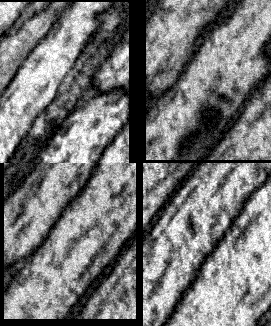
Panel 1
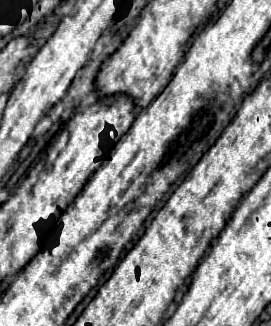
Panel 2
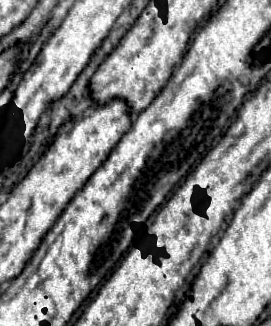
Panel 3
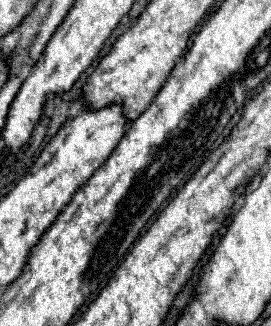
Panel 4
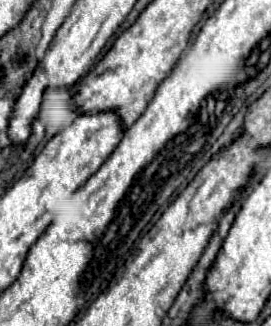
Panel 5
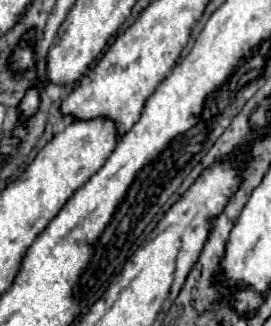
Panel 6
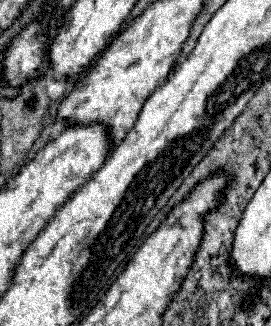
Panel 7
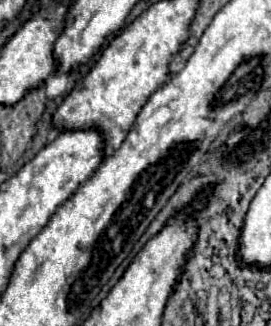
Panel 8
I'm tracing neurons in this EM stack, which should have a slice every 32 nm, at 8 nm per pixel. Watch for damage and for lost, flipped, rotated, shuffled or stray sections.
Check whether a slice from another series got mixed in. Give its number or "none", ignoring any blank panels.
none

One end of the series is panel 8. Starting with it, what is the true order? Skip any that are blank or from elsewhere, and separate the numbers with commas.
8, 7, 6, 5, 4, 3, 2, 1

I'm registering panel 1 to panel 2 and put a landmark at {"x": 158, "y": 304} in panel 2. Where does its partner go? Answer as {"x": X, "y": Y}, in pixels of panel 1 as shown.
{"x": 165, "y": 304}

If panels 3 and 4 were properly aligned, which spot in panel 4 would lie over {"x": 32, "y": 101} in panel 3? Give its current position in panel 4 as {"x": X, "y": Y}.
{"x": 32, "y": 101}

